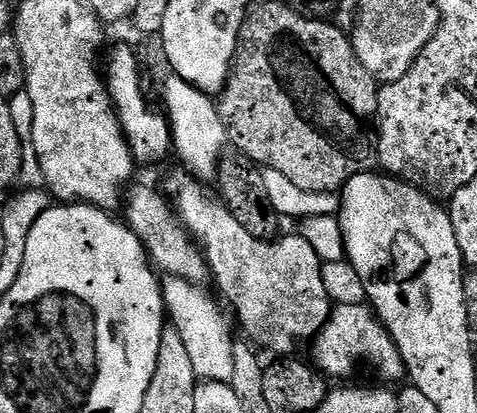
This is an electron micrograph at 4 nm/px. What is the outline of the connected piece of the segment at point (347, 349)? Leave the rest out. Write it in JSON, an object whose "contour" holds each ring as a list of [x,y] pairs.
{"contour":[[[334,305],[325,327],[313,338],[313,345],[313,364],[330,379],[352,376],[365,361],[371,361],[375,371],[386,381],[398,381],[401,377],[403,380],[407,376],[406,364],[390,332],[366,305]]]}

